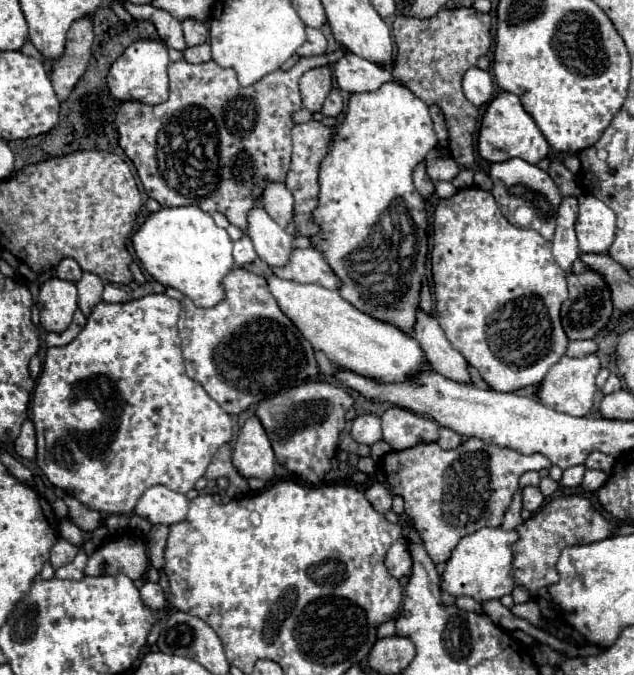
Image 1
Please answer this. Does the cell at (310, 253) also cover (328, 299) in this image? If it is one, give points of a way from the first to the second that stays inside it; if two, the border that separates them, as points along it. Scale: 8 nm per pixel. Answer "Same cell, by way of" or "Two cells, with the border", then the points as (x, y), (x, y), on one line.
Two cells, with the border (273, 275), (290, 280), (291, 282), (298, 282), (299, 284), (318, 284), (329, 290), (338, 290)

